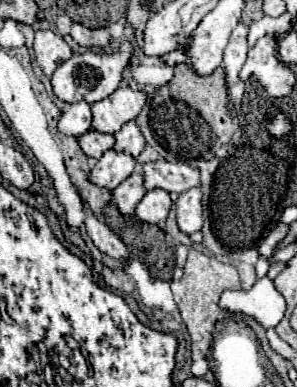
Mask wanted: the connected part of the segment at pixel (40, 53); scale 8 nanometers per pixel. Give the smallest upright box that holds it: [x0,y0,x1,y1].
[34,31,72,77]

